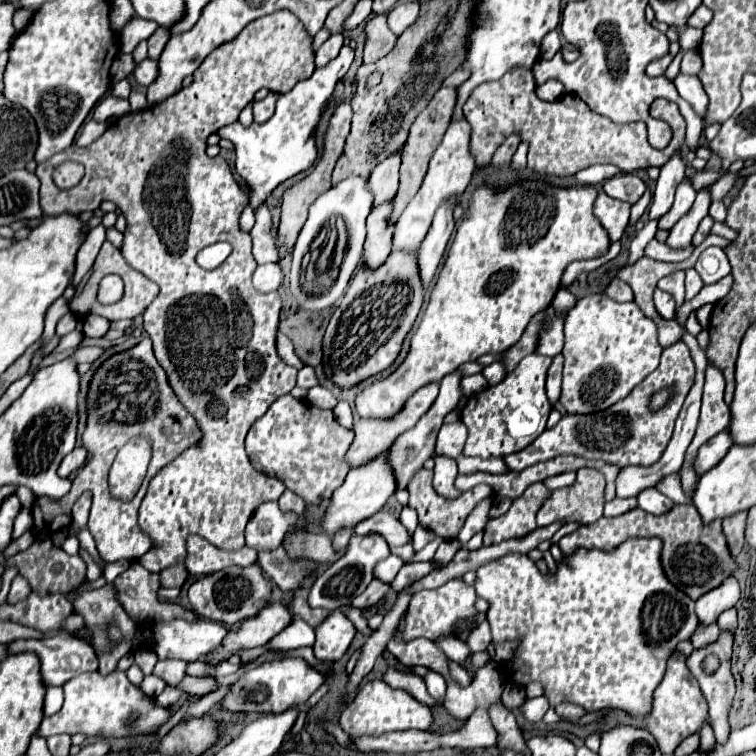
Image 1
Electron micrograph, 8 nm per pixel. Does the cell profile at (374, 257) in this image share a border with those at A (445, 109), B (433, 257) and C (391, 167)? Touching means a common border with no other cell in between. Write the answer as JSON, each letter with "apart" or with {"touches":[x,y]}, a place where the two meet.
{"A":{"touches":[391,213]},"B":"apart","C":{"touches":[382,202]}}

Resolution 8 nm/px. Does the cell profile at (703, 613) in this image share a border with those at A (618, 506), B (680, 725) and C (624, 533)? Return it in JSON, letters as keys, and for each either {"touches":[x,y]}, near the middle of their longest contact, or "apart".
{"A":"apart","B":"apart","C":{"touches":[715,588]}}

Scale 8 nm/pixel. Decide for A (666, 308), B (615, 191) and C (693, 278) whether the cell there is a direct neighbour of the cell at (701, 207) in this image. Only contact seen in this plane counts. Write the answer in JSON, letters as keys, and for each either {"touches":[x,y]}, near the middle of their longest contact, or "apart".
{"A":"apart","B":"apart","C":"apart"}

